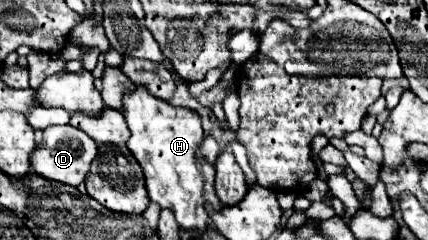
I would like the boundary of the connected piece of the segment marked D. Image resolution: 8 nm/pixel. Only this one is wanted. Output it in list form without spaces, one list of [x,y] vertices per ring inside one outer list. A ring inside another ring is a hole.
[[[50,126],[44,130],[42,146],[38,146],[32,152],[30,160],[32,160],[32,168],[38,176],[52,180],[52,182],[78,186],[84,182],[96,154],[98,154],[98,144],[94,144],[94,140],[90,140],[90,136],[86,136],[82,130],[78,130],[74,126]]]

